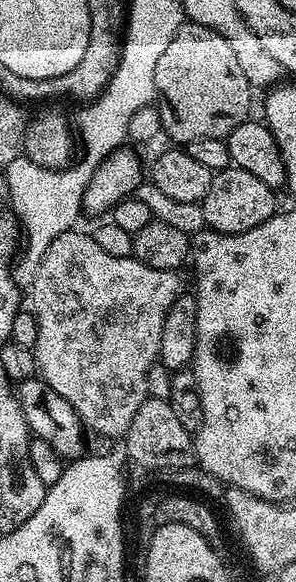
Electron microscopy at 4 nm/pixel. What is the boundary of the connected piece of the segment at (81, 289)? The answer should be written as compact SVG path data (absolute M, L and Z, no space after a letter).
M71 231L60 235L44 251L44 259L40 263L40 271L36 271L36 279L32 286L34 293L34 305L32 312L38 321L39 334L36 337L35 345L32 348L34 363L41 379L46 385L56 391L57 395L63 396L75 409L76 415L87 430L99 433L102 437L125 438L128 427L132 427L132 419L136 419L136 411L145 403L150 389L150 368L156 365L158 361L158 352L160 351L160 339L164 331L164 321L170 308L178 302L178 298L183 296L182 281L178 278L179 274L175 271L156 271L152 267L144 267L144 263L134 260L133 256L113 257L108 255L100 247L100 243L94 241L93 236L86 237L79 231Z

